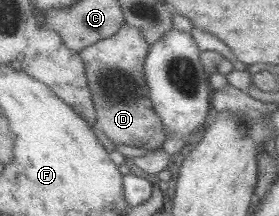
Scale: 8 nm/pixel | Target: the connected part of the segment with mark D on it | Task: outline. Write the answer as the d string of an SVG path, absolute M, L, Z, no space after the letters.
M125 23L113 36L87 46L80 55L85 63L87 86L91 90L99 128L115 145L140 146L153 151L163 145L165 131L148 97L144 64L149 47L142 30Z

